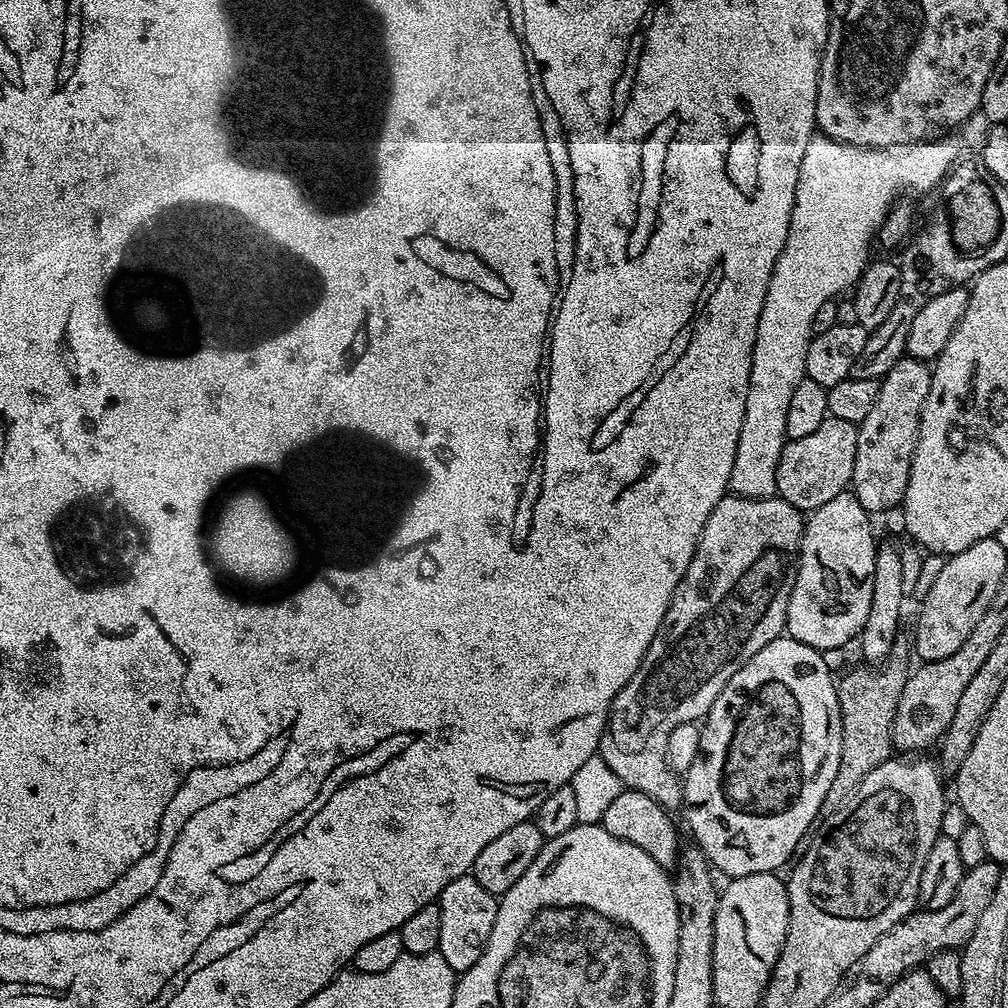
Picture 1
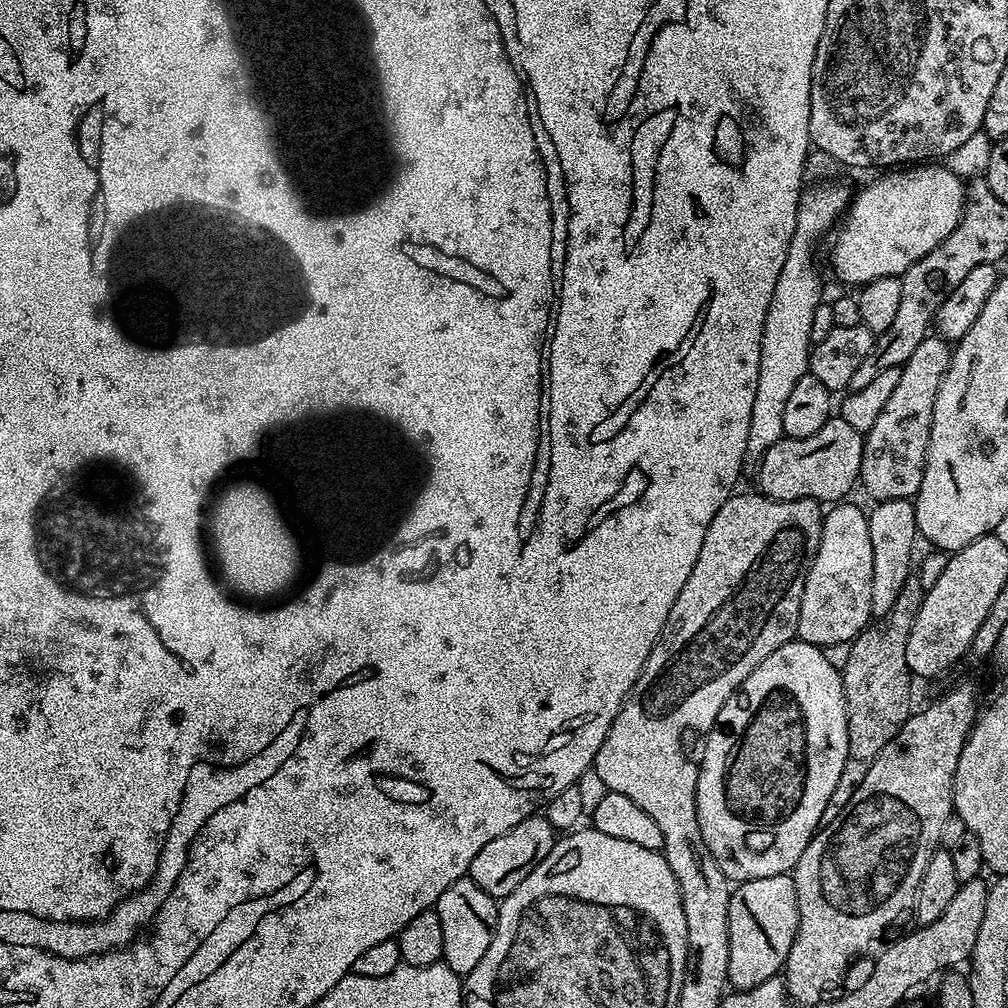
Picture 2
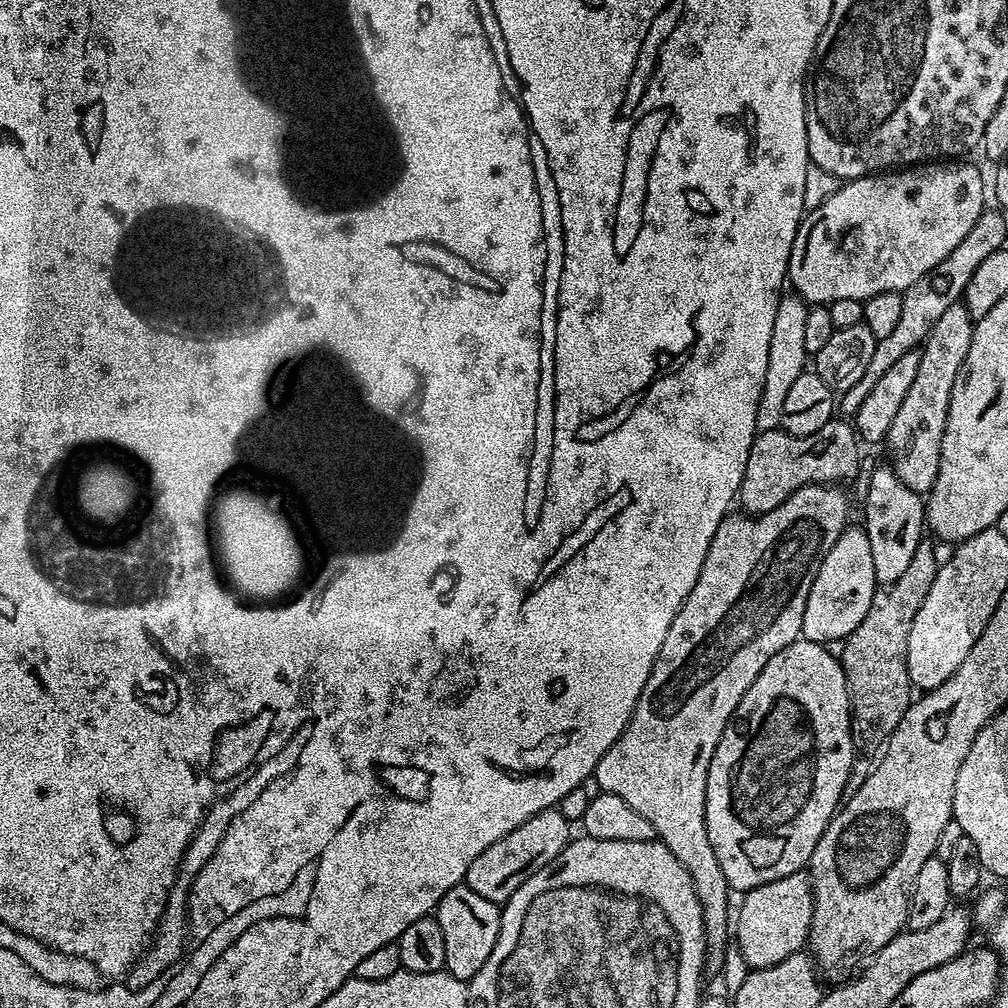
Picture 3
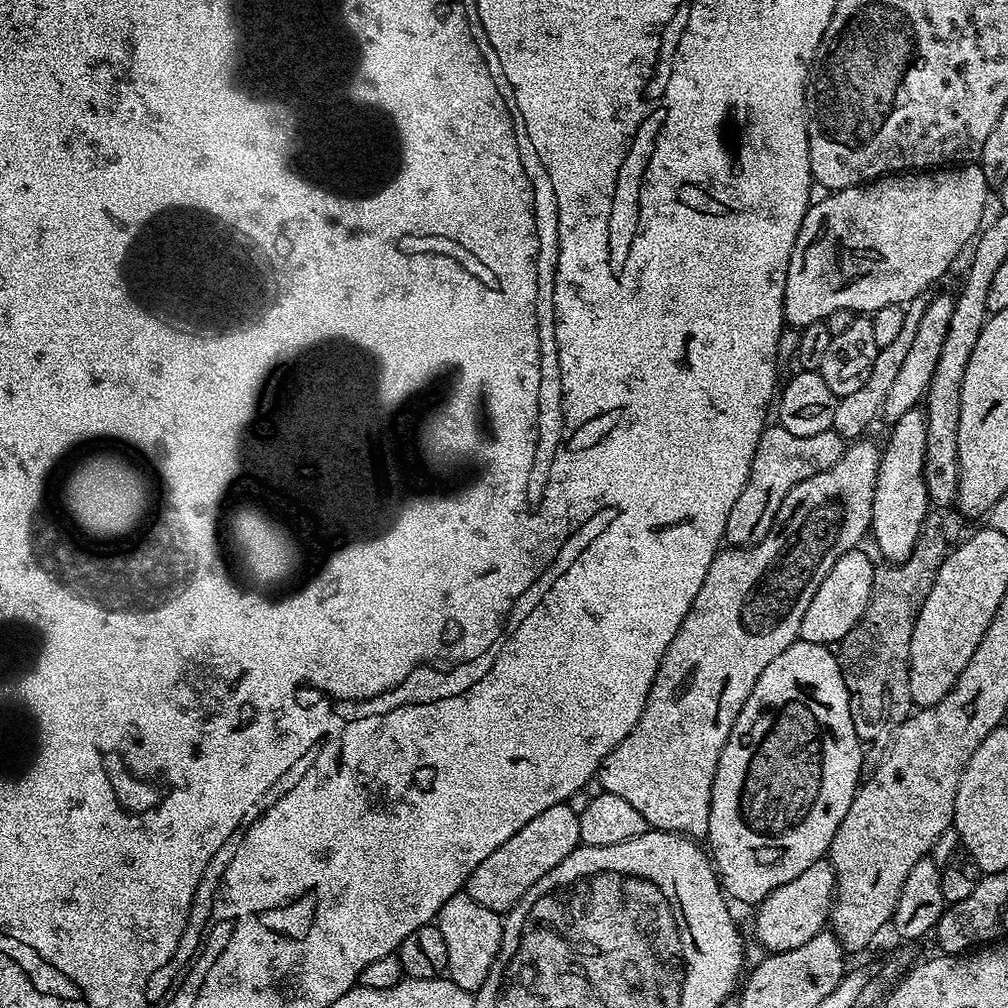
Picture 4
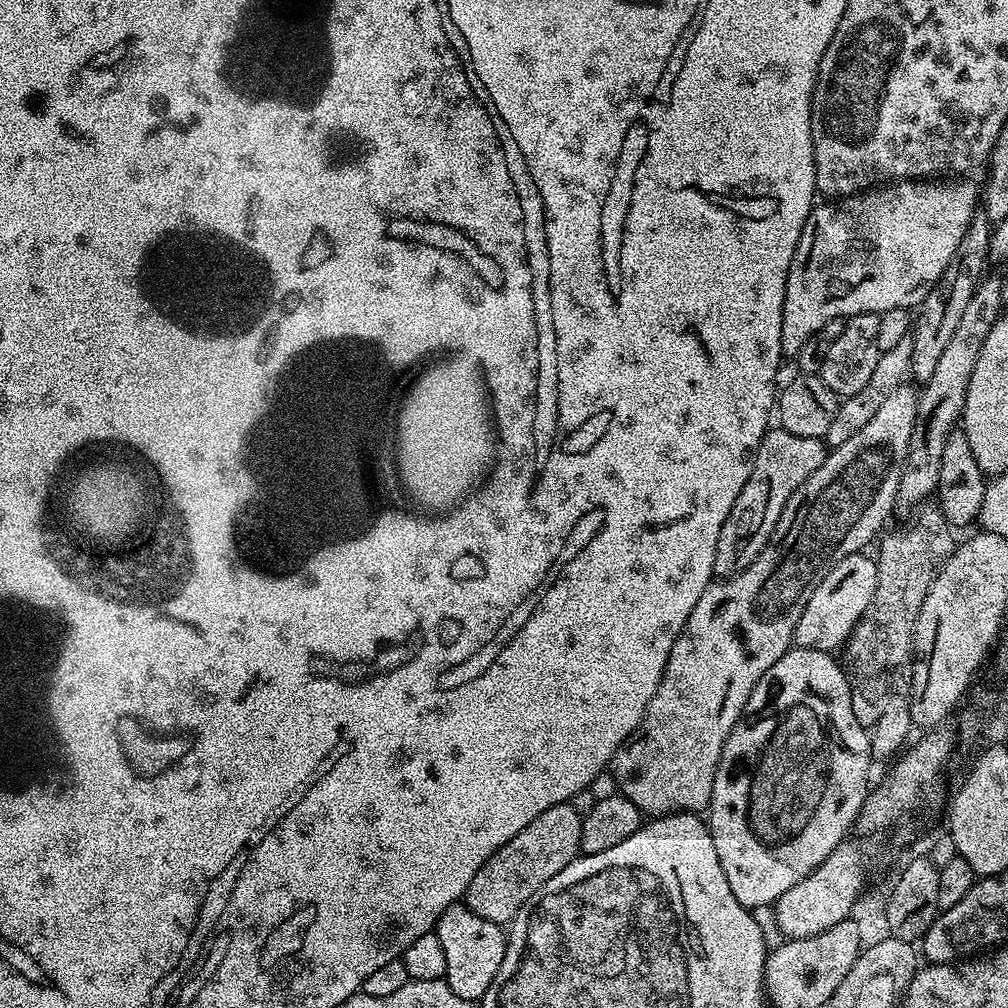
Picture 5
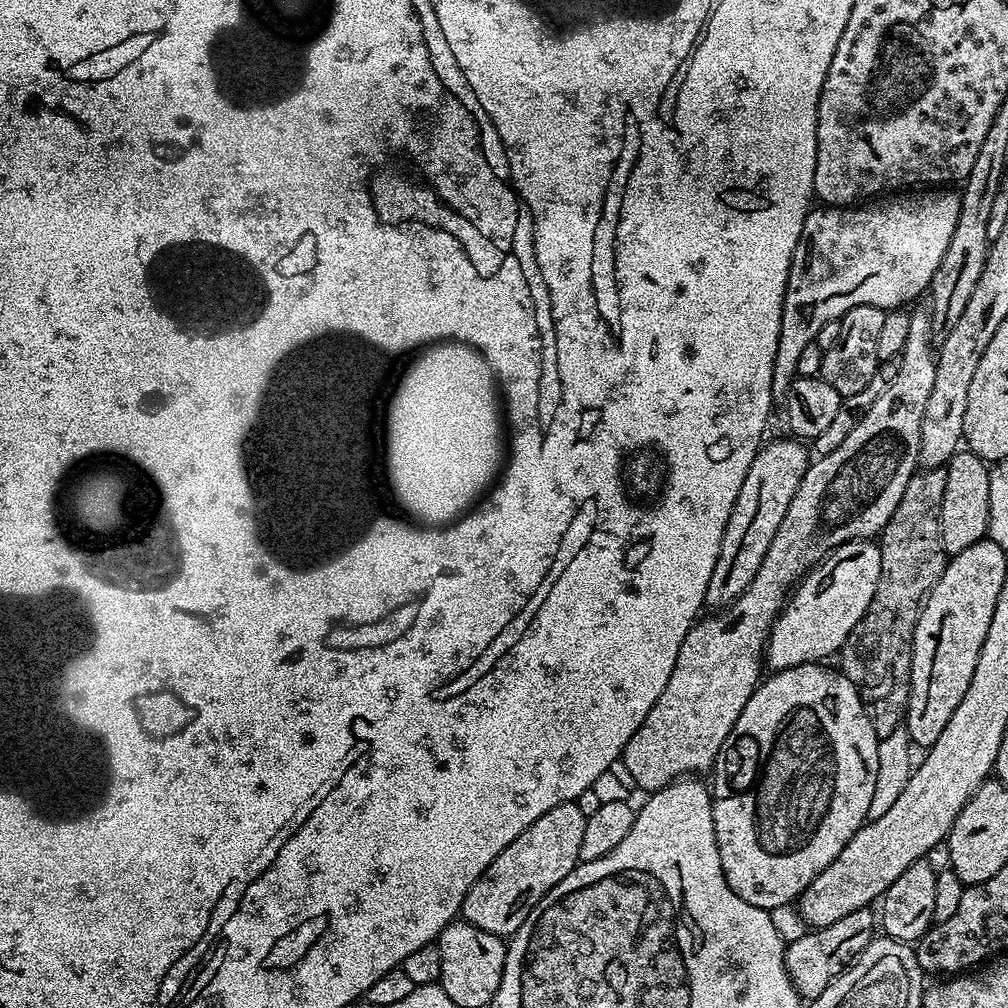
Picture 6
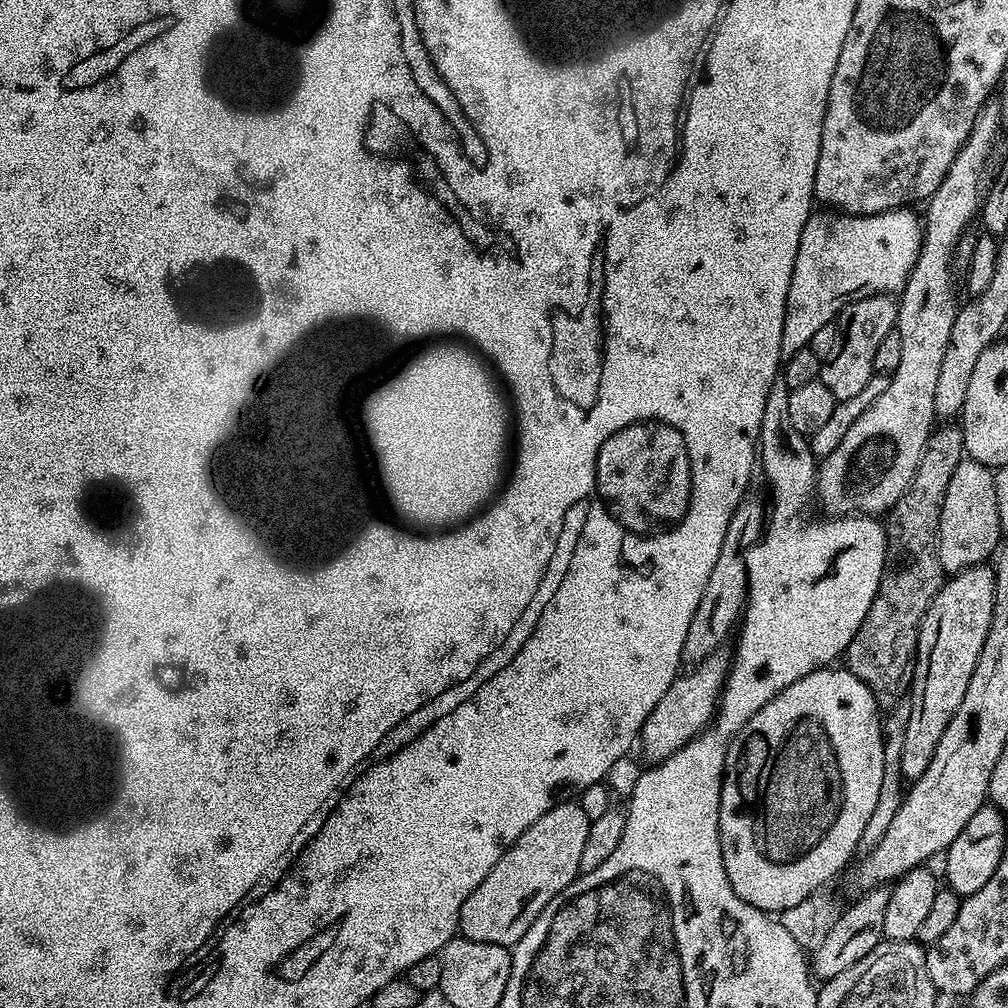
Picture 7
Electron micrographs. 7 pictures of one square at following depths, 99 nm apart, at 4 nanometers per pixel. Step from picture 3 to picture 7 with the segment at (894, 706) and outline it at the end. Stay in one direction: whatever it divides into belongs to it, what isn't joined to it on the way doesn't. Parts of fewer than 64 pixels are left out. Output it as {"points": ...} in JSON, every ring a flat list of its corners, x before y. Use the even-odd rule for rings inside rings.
{"points":[[952,422,945,423,940,426,944,428,937,427,929,435,910,486,906,486,902,498,898,498,896,505,886,513,888,547,884,549,884,573,874,602,862,626,858,626,858,634,854,634,846,653,848,671,870,689,877,704,884,710,909,695,920,623,946,579,936,553,936,535,940,529,946,486,950,486,954,470,958,470,966,456,963,427,956,425,955,428,954,425]]}

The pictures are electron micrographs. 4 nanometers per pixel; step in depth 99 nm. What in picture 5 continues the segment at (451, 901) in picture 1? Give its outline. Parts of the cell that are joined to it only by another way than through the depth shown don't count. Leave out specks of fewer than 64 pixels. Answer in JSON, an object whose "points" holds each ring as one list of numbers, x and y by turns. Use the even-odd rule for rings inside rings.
{"points":[[457,902,444,911,434,931,438,942,442,942,442,950,446,953,444,980,450,986,450,990,454,990,458,998,477,1002,483,1000,506,954,508,938,505,929,494,922,486,922,486,918,478,918,478,914,474,914,474,910,470,910,467,904]]}

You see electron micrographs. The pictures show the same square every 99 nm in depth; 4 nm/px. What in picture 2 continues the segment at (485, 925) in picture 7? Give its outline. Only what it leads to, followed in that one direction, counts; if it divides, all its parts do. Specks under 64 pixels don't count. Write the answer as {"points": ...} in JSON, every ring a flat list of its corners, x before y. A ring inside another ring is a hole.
{"points":[[542,814,528,816,518,826,506,830,506,834,498,834,494,842,486,842,478,854,474,854,474,862,470,862,467,879,476,883,479,888,486,890,486,894,503,898,511,894,519,886,522,878,550,854,558,839,557,829,550,826,550,822]]}

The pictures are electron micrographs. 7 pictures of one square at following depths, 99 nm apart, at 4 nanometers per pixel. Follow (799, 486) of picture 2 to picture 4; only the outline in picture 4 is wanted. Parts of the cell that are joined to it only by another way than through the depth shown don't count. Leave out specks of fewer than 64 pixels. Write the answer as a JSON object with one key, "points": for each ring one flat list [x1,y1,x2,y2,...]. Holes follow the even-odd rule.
{"points":[[779,426,765,427,756,447,750,478,746,486,742,486,742,494,738,494,738,502,734,502,726,518,724,540,732,546,751,546,760,541,770,530,786,494,790,494,798,482,806,482,806,478,814,478,814,474,830,470,830,466,842,458,845,447,843,438,831,430,799,436]]}

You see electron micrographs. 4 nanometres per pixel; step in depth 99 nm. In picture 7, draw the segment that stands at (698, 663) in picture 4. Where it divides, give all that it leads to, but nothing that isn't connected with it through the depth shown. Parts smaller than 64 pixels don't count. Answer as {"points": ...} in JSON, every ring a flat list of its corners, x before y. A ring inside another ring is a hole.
{"points":[[999,103,985,104,980,116,974,122,974,130,966,138,962,150,950,162,950,170,946,170,946,178,934,190,934,194,926,201,928,209,922,212,924,226,924,240,920,243,918,262,914,262,914,270,910,270,908,281,898,293,896,305,896,327,894,331,902,338,902,362,898,362,898,370,890,374,885,392,850,426,846,438,842,438,838,450,834,454,823,457,819,461,816,474,815,499,825,508,829,517,847,516,849,514,863,514,875,517,877,514,887,513,902,498,906,486,914,478,914,470,922,458,924,448,928,444,928,437,937,423,938,417,934,410,934,389,938,383,938,374,942,367,942,354,946,354,946,342,950,342,950,326,954,326,958,299,956,288,952,285,954,273,954,257,960,241,965,239,968,223,977,219,984,194,988,163,992,160,992,151,996,148,996,135,1002,131,1000,123],[722,655,708,656,691,670,677,675,670,690,662,694,658,706,650,710,650,718,646,718,644,728,638,737,638,748,644,751,648,762,659,762,670,758,670,754,682,750,682,746,689,744,712,723,716,705,720,702,720,693,724,691,724,679,728,677,730,667,729,657]]}

